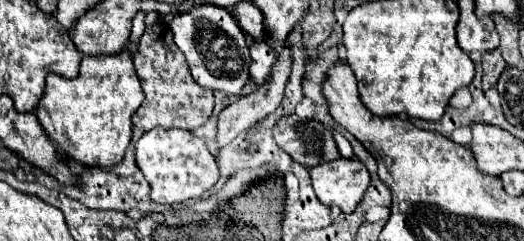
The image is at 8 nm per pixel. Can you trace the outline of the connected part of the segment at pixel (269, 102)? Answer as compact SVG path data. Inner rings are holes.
M280 45L276 49L278 53L278 61L274 63L274 73L270 73L270 79L266 79L266 85L260 85L254 93L246 95L246 97L240 97L236 99L234 103L230 103L222 113L220 113L220 119L218 119L218 133L216 133L216 143L218 147L224 147L228 143L232 143L242 131L250 129L254 123L258 123L260 119L264 119L266 115L270 115L282 101L284 97L284 87L286 87L286 81L290 77L290 71L292 71L292 47L290 45Z

